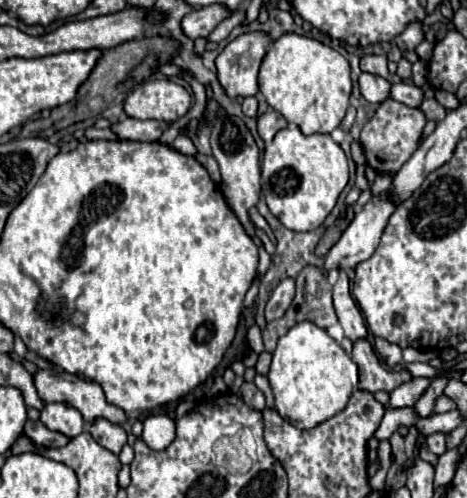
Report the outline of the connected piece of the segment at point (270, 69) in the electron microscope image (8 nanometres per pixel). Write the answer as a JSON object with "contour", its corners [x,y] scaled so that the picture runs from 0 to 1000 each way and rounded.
{"contour":[[[615,64],[576,92],[559,124],[555,185],[580,217],[589,217],[615,245],[636,249],[653,273],[675,265],[704,269],[730,249],[747,215],[752,137],[747,124],[709,92]]]}

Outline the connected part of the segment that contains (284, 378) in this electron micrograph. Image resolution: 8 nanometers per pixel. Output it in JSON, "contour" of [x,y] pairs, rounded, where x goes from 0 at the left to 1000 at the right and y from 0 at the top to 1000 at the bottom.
{"contour":[[[640,647],[597,679],[572,759],[589,795],[589,819],[606,843],[632,859],[657,863],[704,843],[743,815],[764,775],[764,735],[692,659],[670,647]]]}

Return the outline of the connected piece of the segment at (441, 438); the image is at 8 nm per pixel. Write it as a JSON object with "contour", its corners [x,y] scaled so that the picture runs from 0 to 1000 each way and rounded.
{"contour":[[[953,871],[914,876],[914,892],[919,892],[919,904],[923,904],[931,916],[944,916],[944,912],[953,908]]]}

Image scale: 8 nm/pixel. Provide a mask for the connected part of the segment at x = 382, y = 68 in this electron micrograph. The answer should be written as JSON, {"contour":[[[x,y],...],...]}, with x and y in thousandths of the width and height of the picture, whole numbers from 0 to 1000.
{"contour":[[[777,112],[773,116],[773,141],[790,145],[790,149],[820,153],[820,157],[833,157],[829,116],[824,112]]]}

